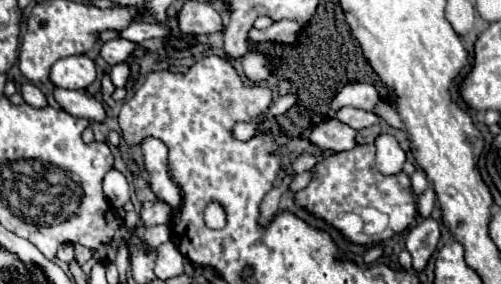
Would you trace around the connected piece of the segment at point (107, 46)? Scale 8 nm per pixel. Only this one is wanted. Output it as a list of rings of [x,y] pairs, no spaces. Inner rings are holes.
[[[112,39],[106,41],[100,49],[100,57],[108,63],[108,65],[116,65],[126,61],[126,57],[132,53],[132,49],[136,47],[136,43],[130,43],[126,39]]]

